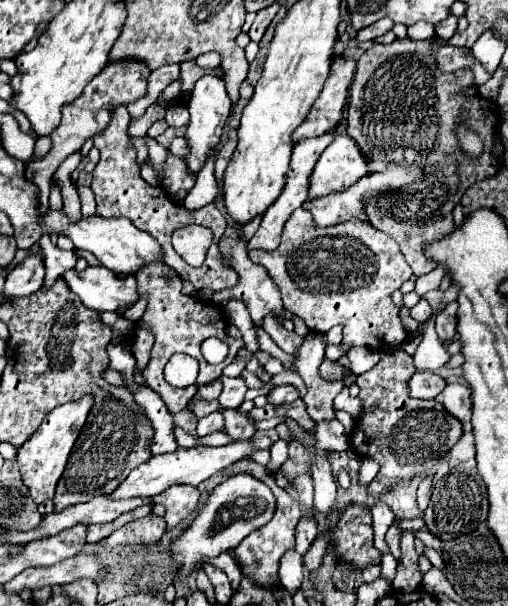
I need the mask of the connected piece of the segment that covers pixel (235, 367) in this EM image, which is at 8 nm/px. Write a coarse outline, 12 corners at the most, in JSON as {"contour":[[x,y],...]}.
{"contour":[[241,348],[236,359],[222,372],[228,377],[237,377],[252,355],[247,348]]}

